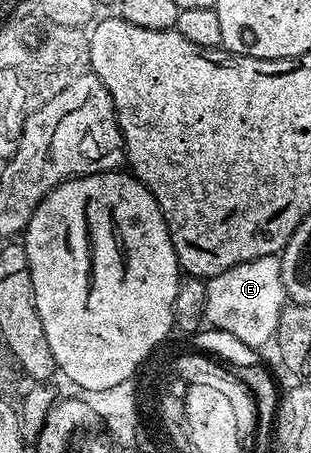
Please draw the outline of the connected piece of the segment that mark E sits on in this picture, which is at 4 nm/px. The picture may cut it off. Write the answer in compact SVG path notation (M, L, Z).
M278 255L244 261L206 280L206 318L211 328L232 333L257 349L275 338L281 311L288 303L282 280L282 260Z

